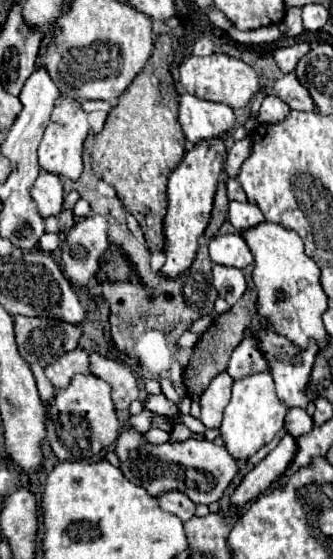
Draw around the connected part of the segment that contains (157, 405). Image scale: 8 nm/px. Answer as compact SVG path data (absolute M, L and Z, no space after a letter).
M163 393L157 395L147 395L145 399L145 407L151 407L151 411L167 415L167 417L179 417L179 409L173 401L169 401Z

